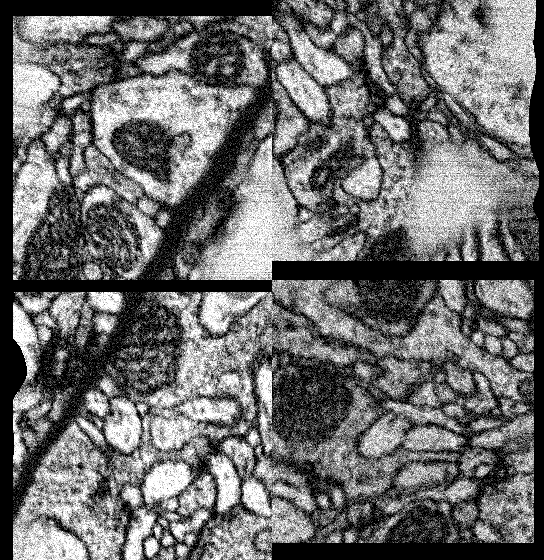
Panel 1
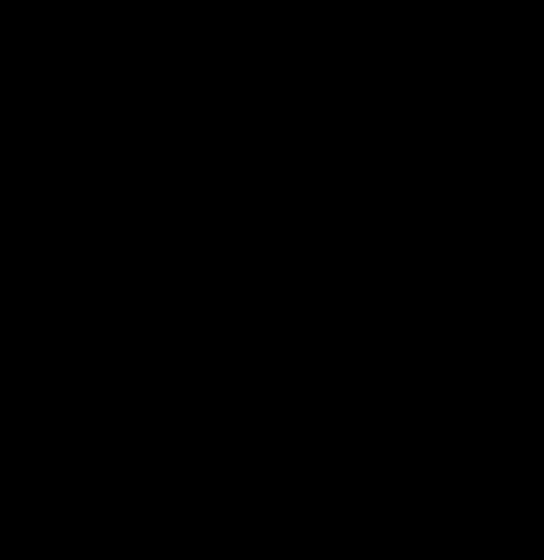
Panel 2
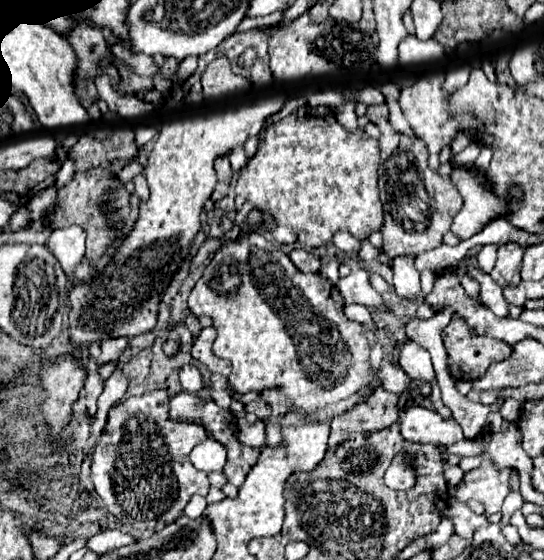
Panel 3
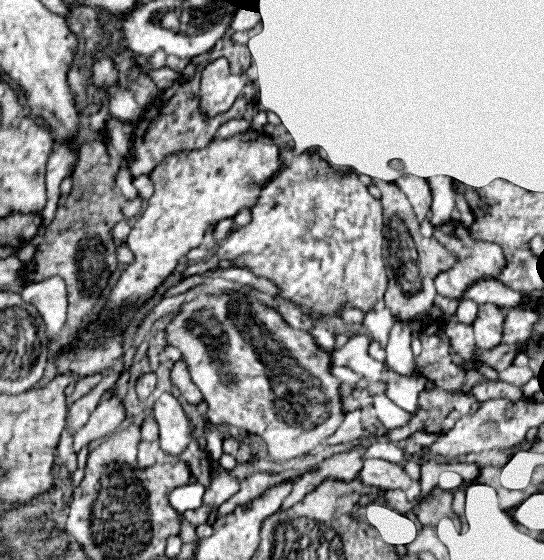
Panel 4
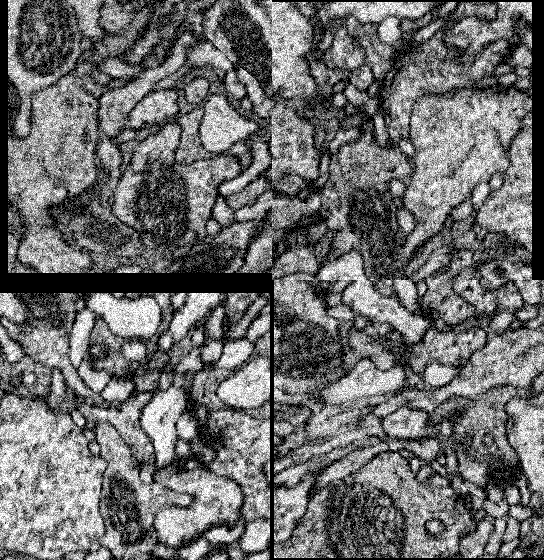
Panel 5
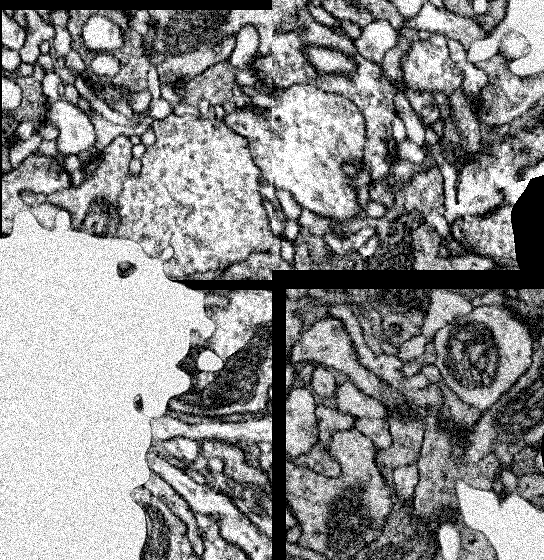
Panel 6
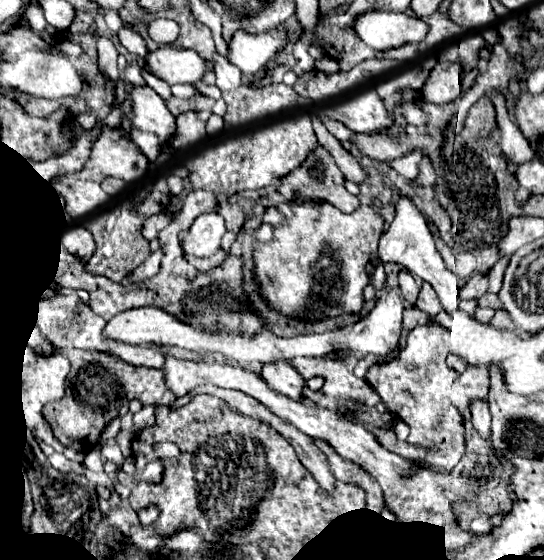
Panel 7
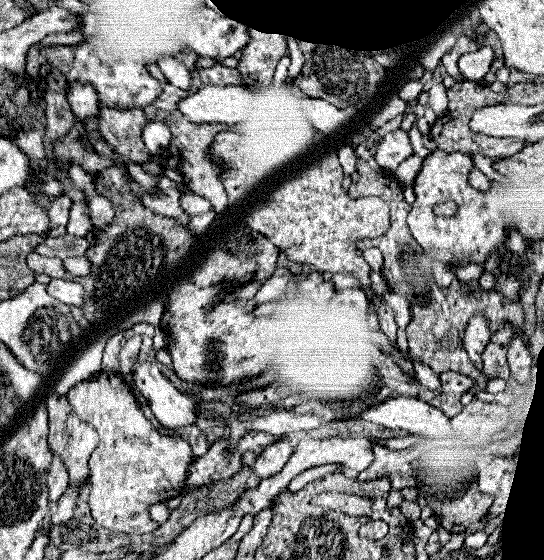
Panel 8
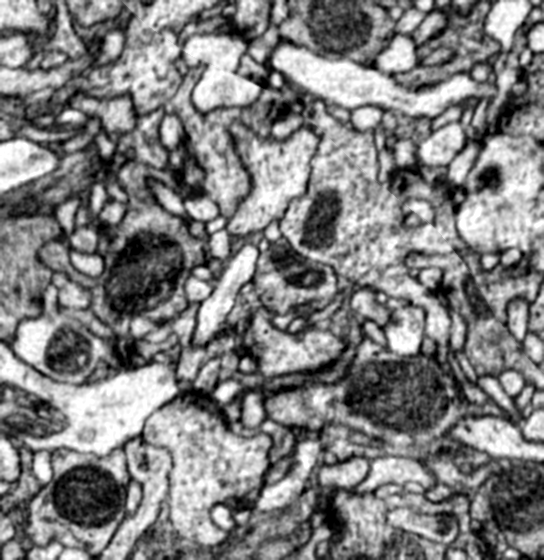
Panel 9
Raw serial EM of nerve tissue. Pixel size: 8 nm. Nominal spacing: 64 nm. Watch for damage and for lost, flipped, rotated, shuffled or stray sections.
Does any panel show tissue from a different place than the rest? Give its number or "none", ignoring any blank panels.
1

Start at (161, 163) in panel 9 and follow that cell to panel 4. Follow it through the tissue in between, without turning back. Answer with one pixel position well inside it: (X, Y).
(122, 106)

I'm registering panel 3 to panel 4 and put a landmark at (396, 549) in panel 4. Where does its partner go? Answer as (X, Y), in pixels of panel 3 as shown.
(440, 504)

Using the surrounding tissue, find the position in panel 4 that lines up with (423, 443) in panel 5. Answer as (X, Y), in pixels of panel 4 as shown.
(389, 495)

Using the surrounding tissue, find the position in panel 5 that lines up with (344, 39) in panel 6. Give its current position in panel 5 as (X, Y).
(422, 37)

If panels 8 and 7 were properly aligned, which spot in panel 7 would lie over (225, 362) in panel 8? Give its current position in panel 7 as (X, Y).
(316, 283)

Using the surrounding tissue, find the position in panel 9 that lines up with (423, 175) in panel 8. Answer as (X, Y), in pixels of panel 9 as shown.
(484, 169)

